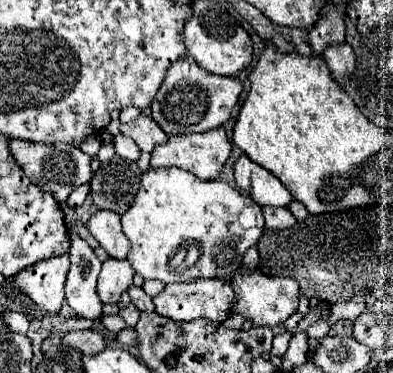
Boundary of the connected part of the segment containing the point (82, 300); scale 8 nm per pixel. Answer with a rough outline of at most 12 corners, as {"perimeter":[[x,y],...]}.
{"perimeter":[[62,204],[70,238],[66,302],[80,318],[100,318],[100,260],[78,234],[76,210]]}

